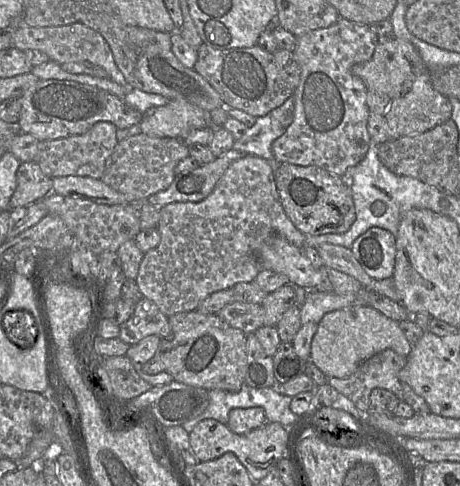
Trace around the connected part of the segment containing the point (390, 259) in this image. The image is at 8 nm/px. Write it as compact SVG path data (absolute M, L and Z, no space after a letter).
M369 228L353 242L351 250L364 271L374 280L393 276L396 237L388 230Z

